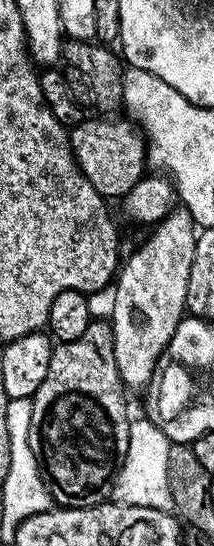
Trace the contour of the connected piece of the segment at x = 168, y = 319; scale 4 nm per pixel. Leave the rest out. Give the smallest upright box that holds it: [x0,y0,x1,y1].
[112,206,197,389]

